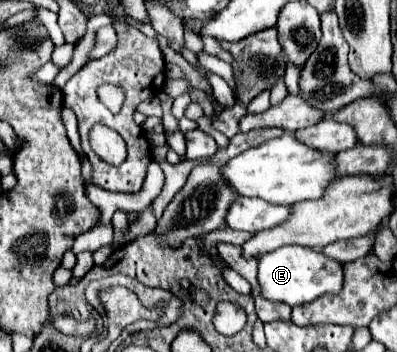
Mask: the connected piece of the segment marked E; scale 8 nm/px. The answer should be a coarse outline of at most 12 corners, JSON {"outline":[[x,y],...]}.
{"outline":[[308,247],[258,261],[264,299],[304,305],[338,293],[342,265]]}

